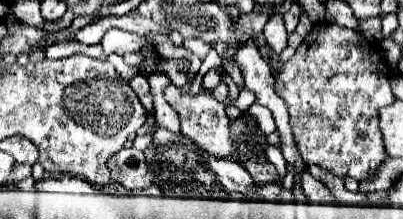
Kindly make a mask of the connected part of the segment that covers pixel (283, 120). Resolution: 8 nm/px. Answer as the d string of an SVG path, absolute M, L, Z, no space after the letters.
M246 41L242 47L238 47L236 53L234 53L234 59L242 65L242 75L244 75L244 81L246 81L246 89L256 95L256 99L258 99L260 105L264 105L264 107L268 107L268 109L272 111L274 121L276 121L276 127L278 127L278 133L280 133L280 139L282 139L282 155L284 155L284 159L286 159L288 163L294 163L294 165L296 165L296 183L294 183L294 189L292 189L292 191L294 191L294 197L296 197L296 201L306 203L306 195L304 195L302 185L300 185L300 173L302 173L302 169L304 169L304 163L302 163L302 157L300 157L300 153L298 153L298 147L296 147L296 141L294 141L292 129L290 129L290 123L288 123L286 103L282 101L282 97L280 97L280 95L276 93L276 89L274 89L274 75L272 75L268 63L262 59L262 55L260 55L258 47L254 45L254 41Z

